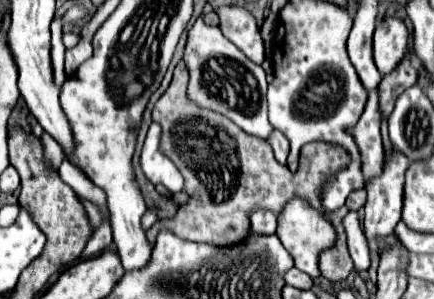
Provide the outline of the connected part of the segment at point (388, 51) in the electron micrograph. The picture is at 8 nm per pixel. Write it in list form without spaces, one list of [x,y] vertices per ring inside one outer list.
[[[386,17],[374,31],[374,61],[382,75],[390,73],[408,51],[408,29],[402,19]]]

